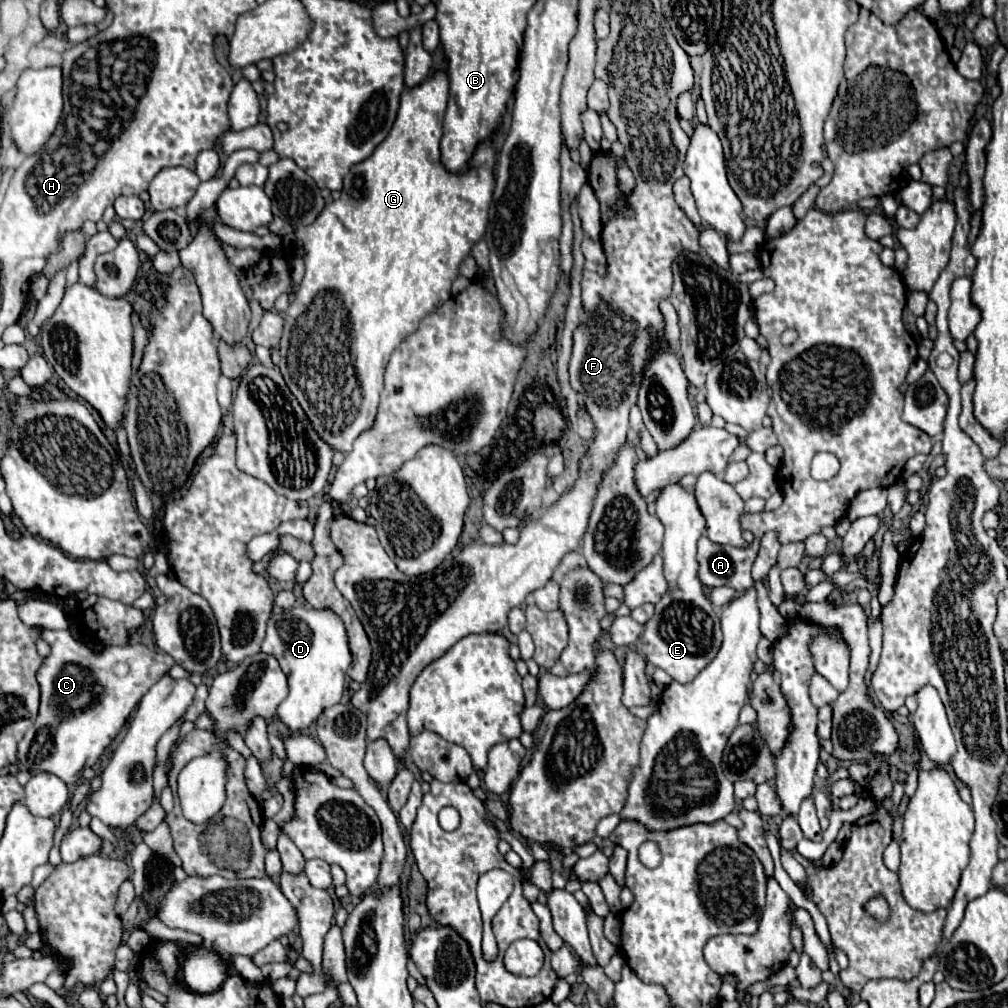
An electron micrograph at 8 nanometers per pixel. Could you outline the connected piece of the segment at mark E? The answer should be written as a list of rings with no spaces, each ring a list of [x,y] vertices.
[[[678,481],[662,487],[662,493],[656,499],[656,515],[666,529],[662,557],[664,557],[664,575],[670,583],[670,589],[656,603],[652,619],[644,625],[644,635],[640,637],[642,653],[652,665],[664,669],[674,681],[688,683],[716,657],[722,645],[720,619],[714,613],[712,603],[704,597],[702,583],[696,577],[698,571],[696,543],[702,531],[706,529],[706,519],[696,503],[694,491],[682,487]]]

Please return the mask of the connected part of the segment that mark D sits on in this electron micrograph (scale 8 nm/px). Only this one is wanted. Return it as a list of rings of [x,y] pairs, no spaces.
[[[308,605],[288,611],[276,609],[268,619],[262,651],[274,655],[288,675],[290,693],[280,703],[278,717],[290,731],[306,731],[326,707],[340,703],[352,653],[344,621],[332,609],[314,609]]]

